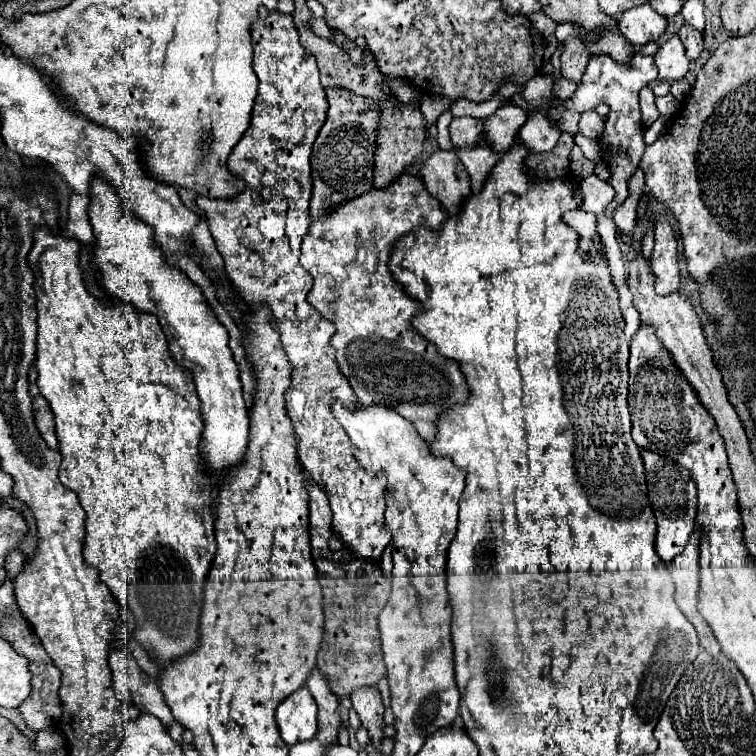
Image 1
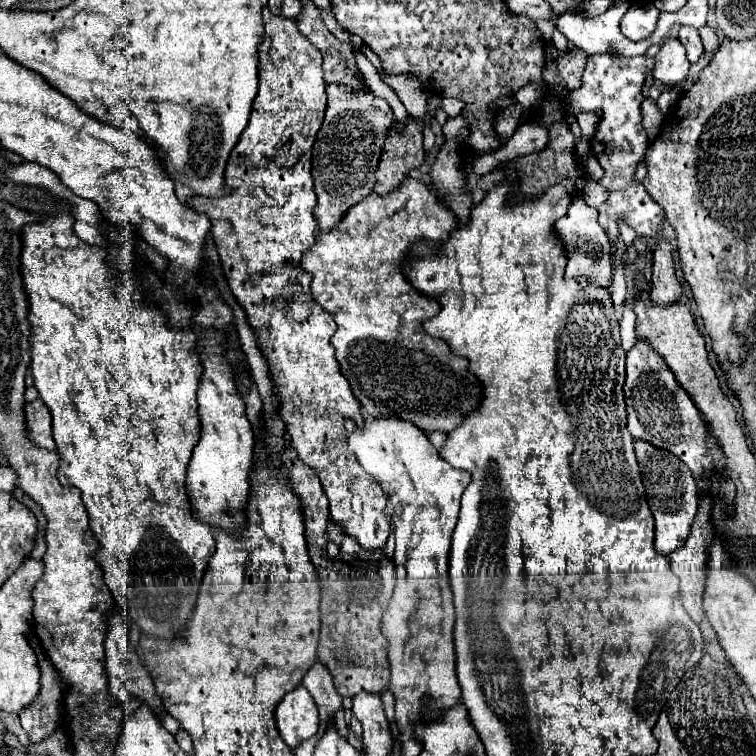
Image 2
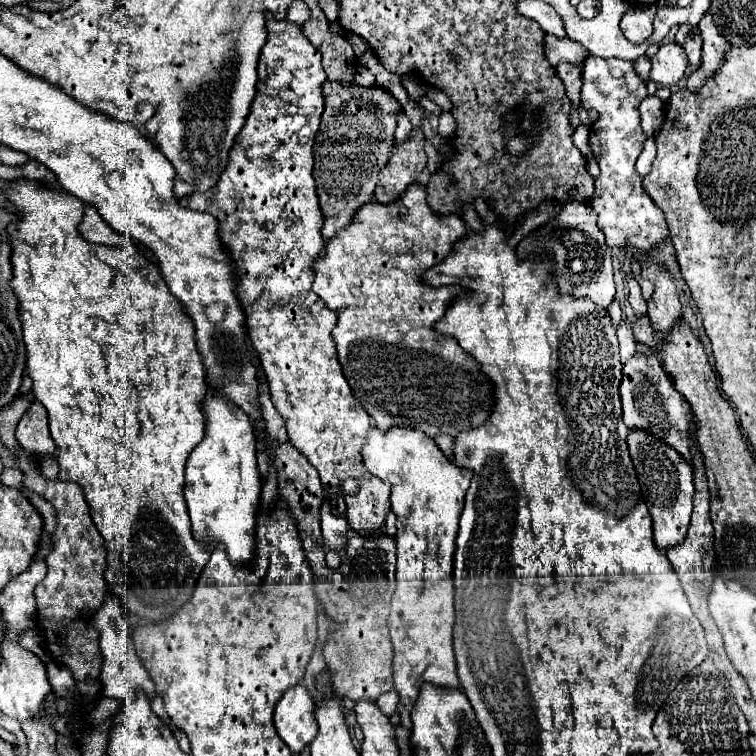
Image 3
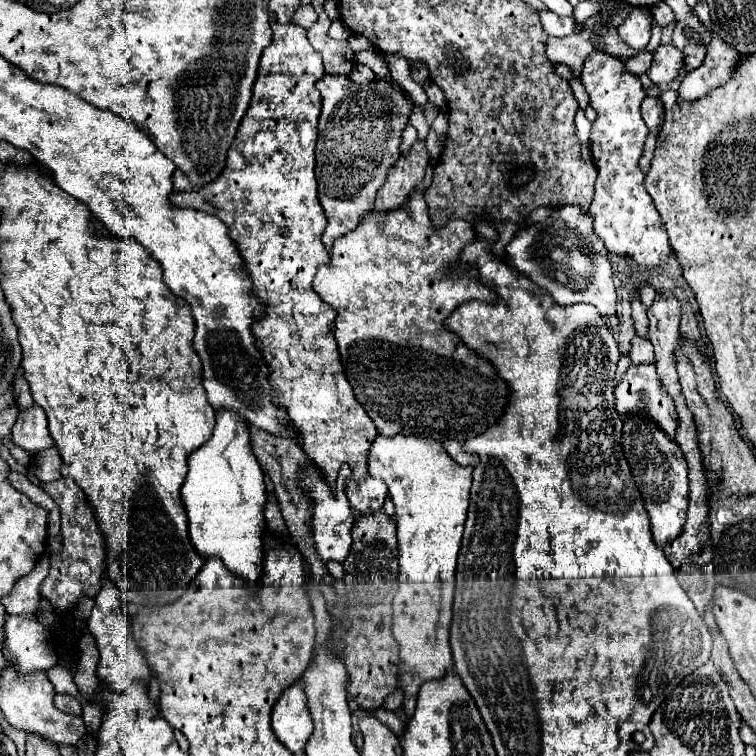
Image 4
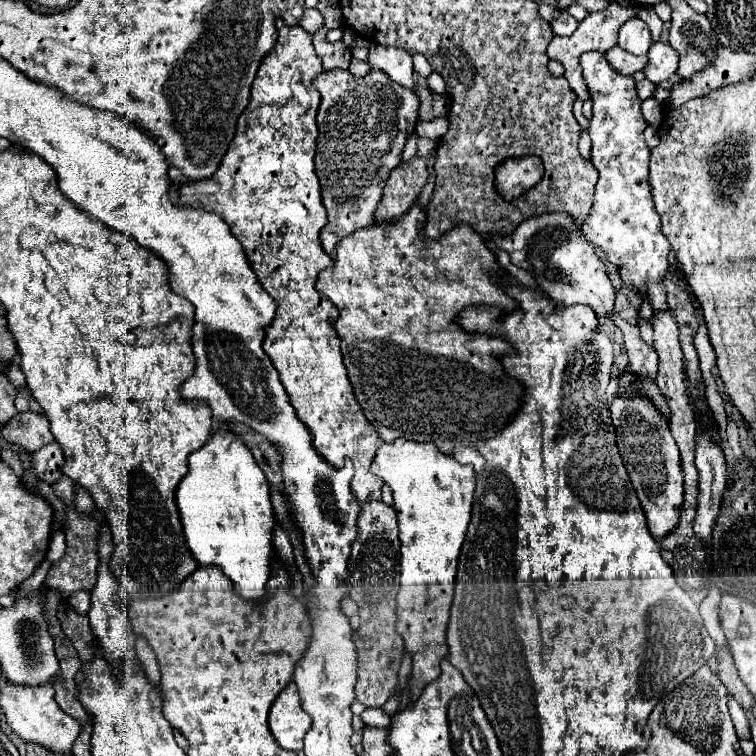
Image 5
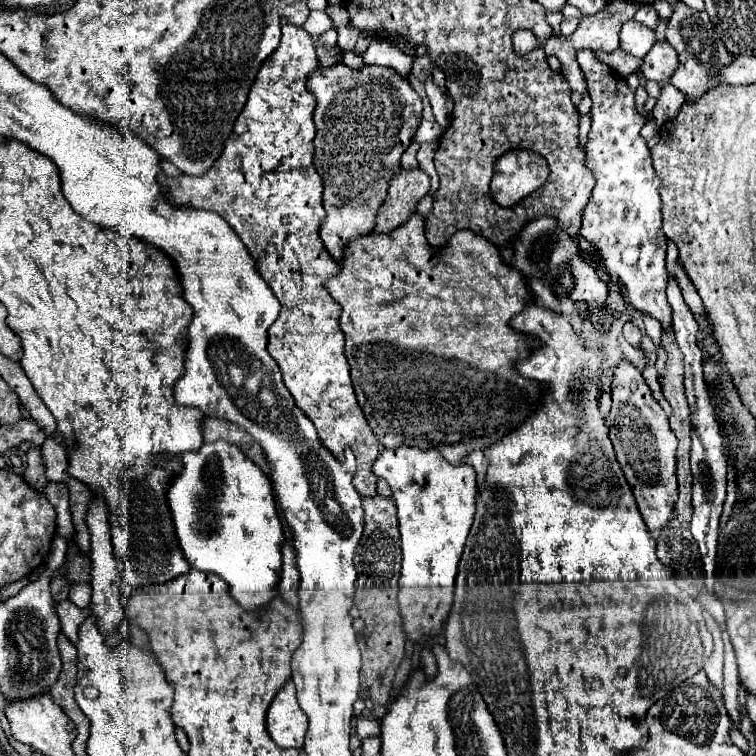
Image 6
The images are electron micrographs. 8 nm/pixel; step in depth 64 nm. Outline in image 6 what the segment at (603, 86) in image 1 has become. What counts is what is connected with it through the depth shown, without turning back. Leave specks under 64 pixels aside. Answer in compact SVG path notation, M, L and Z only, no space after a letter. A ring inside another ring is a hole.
M580 50L576 56L588 82L588 94L592 98L592 112L590 112L592 128L588 134L590 140L586 144L586 166L596 176L592 198L584 210L580 236L598 250L600 260L608 268L608 272L624 284L630 304L636 310L654 316L664 328L668 328L672 326L672 308L664 292L668 284L668 272L666 272L666 236L662 232L660 194L658 194L660 180L654 176L650 148L640 136L640 130L646 124L646 118L636 110L634 90L626 84L622 76L614 74L606 64L602 64L592 50Z

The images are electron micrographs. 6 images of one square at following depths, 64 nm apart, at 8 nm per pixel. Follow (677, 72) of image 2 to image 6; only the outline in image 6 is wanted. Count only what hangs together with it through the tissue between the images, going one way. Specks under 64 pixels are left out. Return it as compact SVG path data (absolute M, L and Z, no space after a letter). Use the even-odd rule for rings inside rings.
M656 42L644 56L640 70L646 76L646 80L668 82L676 68L678 68L676 50L668 42Z

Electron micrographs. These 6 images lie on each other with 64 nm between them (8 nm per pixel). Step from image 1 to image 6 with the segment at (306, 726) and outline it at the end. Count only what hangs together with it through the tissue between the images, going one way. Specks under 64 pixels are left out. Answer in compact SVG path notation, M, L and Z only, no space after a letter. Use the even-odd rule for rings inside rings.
M288 680L282 690L274 696L268 718L266 718L268 732L272 740L282 748L296 748L304 746L304 736L308 728L308 716L304 716L302 708L296 700L296 688L292 680Z

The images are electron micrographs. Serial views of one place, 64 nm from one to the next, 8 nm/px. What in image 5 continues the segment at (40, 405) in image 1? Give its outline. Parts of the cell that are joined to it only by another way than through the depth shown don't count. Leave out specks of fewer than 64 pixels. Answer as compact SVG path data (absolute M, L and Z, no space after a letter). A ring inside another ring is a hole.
M32 410L16 414L6 424L6 428L2 430L2 436L10 444L22 446L30 454L36 452L36 450L40 450L44 444L54 442L54 436L50 432L46 416L40 414L40 412L32 412Z

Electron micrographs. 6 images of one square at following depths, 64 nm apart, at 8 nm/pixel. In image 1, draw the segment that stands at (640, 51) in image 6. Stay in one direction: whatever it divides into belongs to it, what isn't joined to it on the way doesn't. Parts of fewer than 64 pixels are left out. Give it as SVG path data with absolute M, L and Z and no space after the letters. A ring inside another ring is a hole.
M650 4L630 8L620 16L620 32L632 44L648 44L660 40L668 28L668 20L660 16Z

